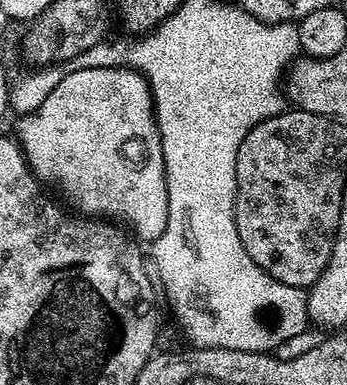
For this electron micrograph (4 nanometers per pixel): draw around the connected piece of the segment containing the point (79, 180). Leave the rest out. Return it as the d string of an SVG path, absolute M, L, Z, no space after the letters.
M129 66L74 68L71 74L63 73L60 84L44 96L40 108L17 121L16 137L30 170L43 183L58 186L79 215L121 224L146 244L153 244L161 236L168 224L168 184L162 137L154 119L154 97L144 74Z

